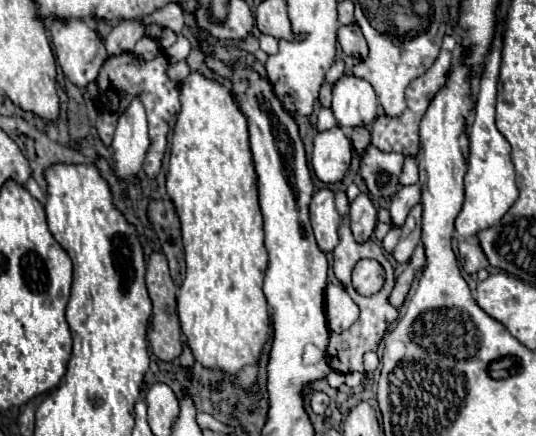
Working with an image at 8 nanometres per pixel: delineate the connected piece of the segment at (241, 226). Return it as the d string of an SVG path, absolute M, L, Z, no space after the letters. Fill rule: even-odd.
M190 72L180 82L180 102L182 108L172 132L166 174L166 190L182 224L186 263L184 282L178 294L178 318L194 358L206 368L222 368L226 374L236 376L242 366L258 362L270 328L268 304L262 292L268 252L264 248L258 180L248 142L248 120L234 94L224 84L210 80L200 72Z

